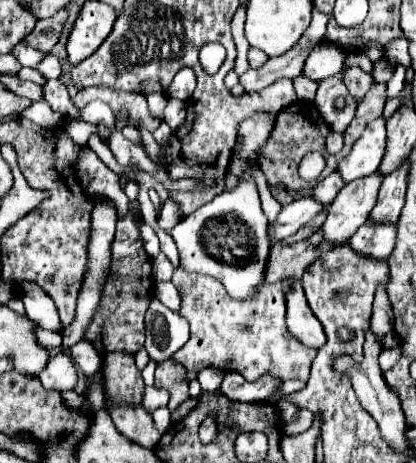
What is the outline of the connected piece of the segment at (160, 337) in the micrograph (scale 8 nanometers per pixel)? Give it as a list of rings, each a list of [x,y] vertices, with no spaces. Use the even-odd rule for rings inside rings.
[[[153,299],[149,305],[145,325],[147,325],[145,349],[149,353],[149,359],[155,363],[171,359],[189,339],[189,323],[179,313],[167,309],[157,299]]]

